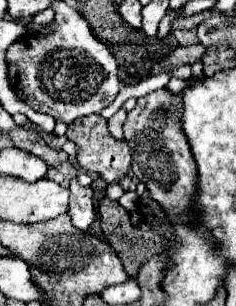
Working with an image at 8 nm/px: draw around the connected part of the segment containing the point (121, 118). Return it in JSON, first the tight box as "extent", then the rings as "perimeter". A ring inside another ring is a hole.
{"extent":[109,109,127,139],"perimeter":[[[119,109],[111,119],[109,119],[109,131],[115,135],[115,139],[123,139],[123,123],[127,119],[127,111]]]}

